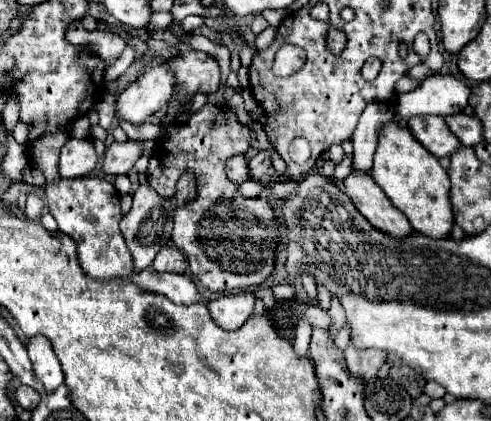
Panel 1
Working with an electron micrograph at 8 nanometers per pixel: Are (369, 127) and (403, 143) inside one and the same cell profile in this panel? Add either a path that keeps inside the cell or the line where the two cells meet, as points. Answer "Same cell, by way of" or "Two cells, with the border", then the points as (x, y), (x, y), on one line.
Two cells, with the border (370, 173), (373, 167), (373, 158), (377, 147), (379, 132), (382, 130), (382, 127), (384, 125), (387, 125), (394, 117)

